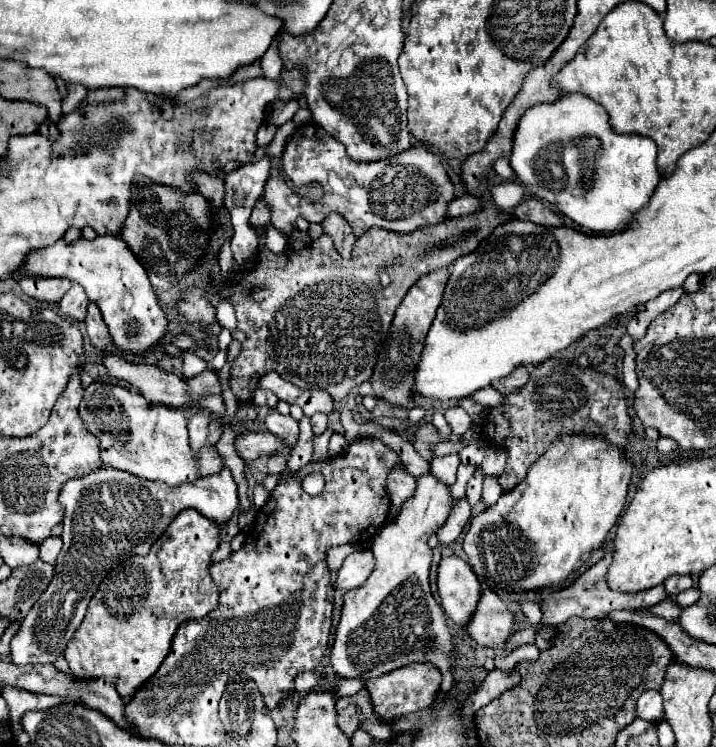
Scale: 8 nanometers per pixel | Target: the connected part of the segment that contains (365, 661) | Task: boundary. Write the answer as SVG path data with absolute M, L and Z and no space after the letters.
M424 474L416 478L416 494L414 498L404 502L394 524L384 524L380 528L372 544L372 552L376 560L374 572L362 586L344 594L340 624L336 628L336 640L330 650L332 668L340 678L360 678L366 682L370 678L378 678L382 674L388 674L396 668L402 668L414 662L430 662L442 672L442 696L448 696L450 690L454 688L456 684L456 678L452 674L452 668L456 666L454 642L446 626L442 606L430 594L428 572L430 572L432 550L426 544L428 538L446 522L446 518L452 512L452 506L454 506L454 500L450 496L450 488L444 482L436 480L432 474Z

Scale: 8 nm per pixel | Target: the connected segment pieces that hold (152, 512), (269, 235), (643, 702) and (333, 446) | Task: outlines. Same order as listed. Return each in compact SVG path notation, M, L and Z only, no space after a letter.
M100 468L98 472L84 476L84 480L70 480L70 484L64 484L58 500L66 510L62 532L64 546L56 560L52 582L34 608L20 620L20 628L12 638L10 662L16 666L54 664L54 660L64 654L68 640L84 620L88 602L104 576L122 560L134 554L146 554L182 510L194 508L208 520L224 526L238 508L236 482L230 468L222 468L218 476L186 482L174 488L162 482L138 480L138 476L114 468Z
M272 224L266 226L264 236L266 236L264 246L266 246L268 250L272 250L272 252L282 252L282 250L284 250L284 246L286 246L286 236L284 236L280 230L276 230Z
M656 690L644 692L636 702L636 716L642 720L648 720L648 722L660 722L664 718L660 692L656 692Z
M334 434L330 440L330 446L328 446L328 454L336 456L340 450L346 450L346 448L348 448L348 440L342 434Z

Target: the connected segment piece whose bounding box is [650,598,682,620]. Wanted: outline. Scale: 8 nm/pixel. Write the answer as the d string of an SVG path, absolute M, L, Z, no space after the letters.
M666 598L662 604L658 604L656 608L650 608L650 610L656 612L658 616L666 616L668 620L678 620L680 612L682 612L682 606L678 606L672 598Z

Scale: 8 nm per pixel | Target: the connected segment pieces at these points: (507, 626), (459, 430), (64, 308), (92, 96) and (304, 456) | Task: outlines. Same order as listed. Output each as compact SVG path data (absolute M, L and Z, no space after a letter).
M482 590L482 598L464 632L476 644L486 648L502 648L512 634L514 616L506 602L492 590Z
M450 408L450 410L446 410L446 420L450 422L450 426L452 426L452 432L454 434L464 434L464 432L468 432L470 428L472 428L472 418L462 410L462 408Z
M72 284L72 288L64 294L60 300L60 312L66 314L68 318L82 322L86 316L86 306L88 306L88 296L80 284Z
M98 88L98 90L90 90L88 92L88 100L90 102L102 102L102 100L118 100L122 98L122 90L120 88Z
M304 416L300 420L298 444L292 448L292 452L288 456L288 468L286 468L284 474L294 476L300 468L310 464L312 458L314 458L314 432L312 432L312 426L310 426L310 418Z

